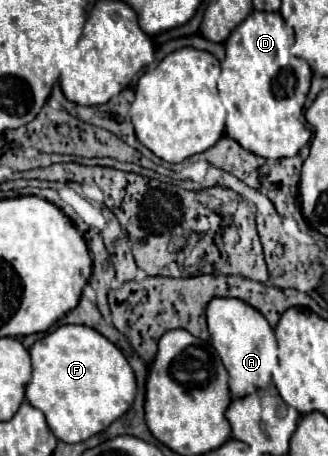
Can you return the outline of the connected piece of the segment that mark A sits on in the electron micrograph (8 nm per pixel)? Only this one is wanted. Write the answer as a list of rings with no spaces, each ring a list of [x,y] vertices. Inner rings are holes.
[[[213,298],[207,306],[207,322],[209,322],[209,334],[211,334],[211,344],[217,350],[217,354],[221,356],[223,366],[229,372],[229,390],[233,398],[243,398],[253,394],[259,388],[267,388],[270,384],[275,386],[273,374],[277,372],[279,366],[279,344],[277,344],[277,336],[275,329],[267,324],[267,320],[251,306],[247,306],[245,302],[237,300],[237,298]]]

